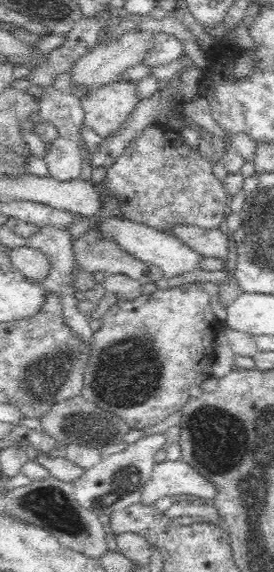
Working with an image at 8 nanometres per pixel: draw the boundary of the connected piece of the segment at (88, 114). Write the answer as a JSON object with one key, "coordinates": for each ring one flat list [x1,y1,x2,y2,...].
{"coordinates":[[116,81,81,98,83,126,105,138,121,129,138,103,134,82]]}

